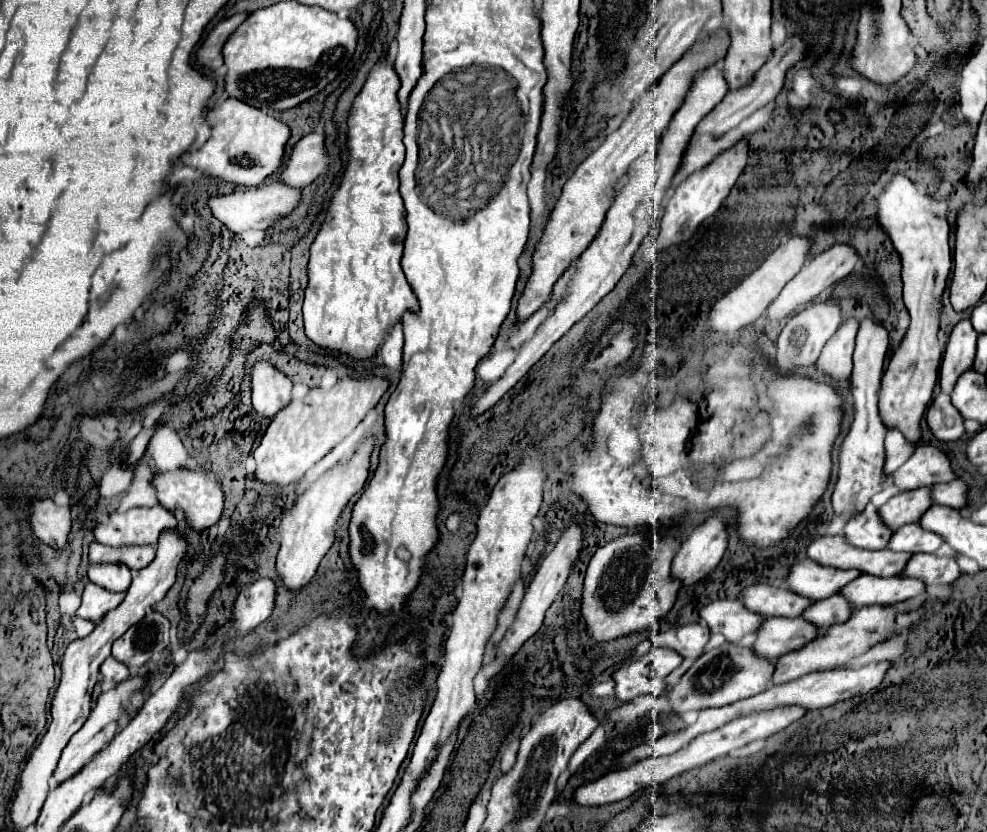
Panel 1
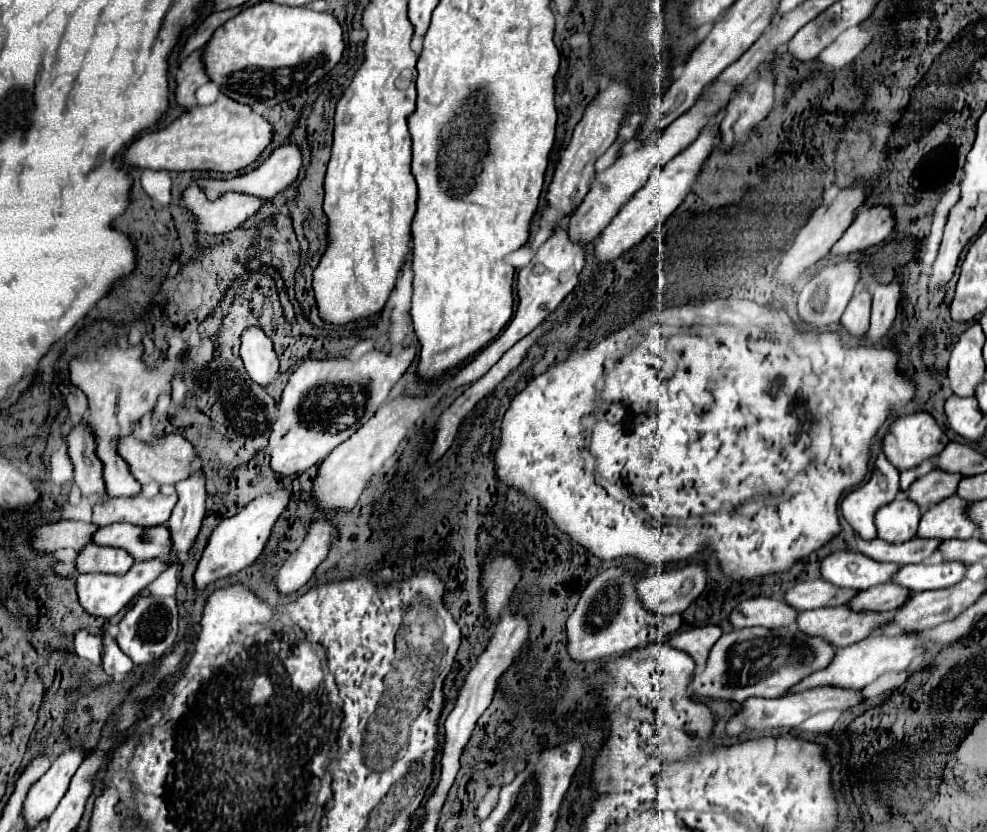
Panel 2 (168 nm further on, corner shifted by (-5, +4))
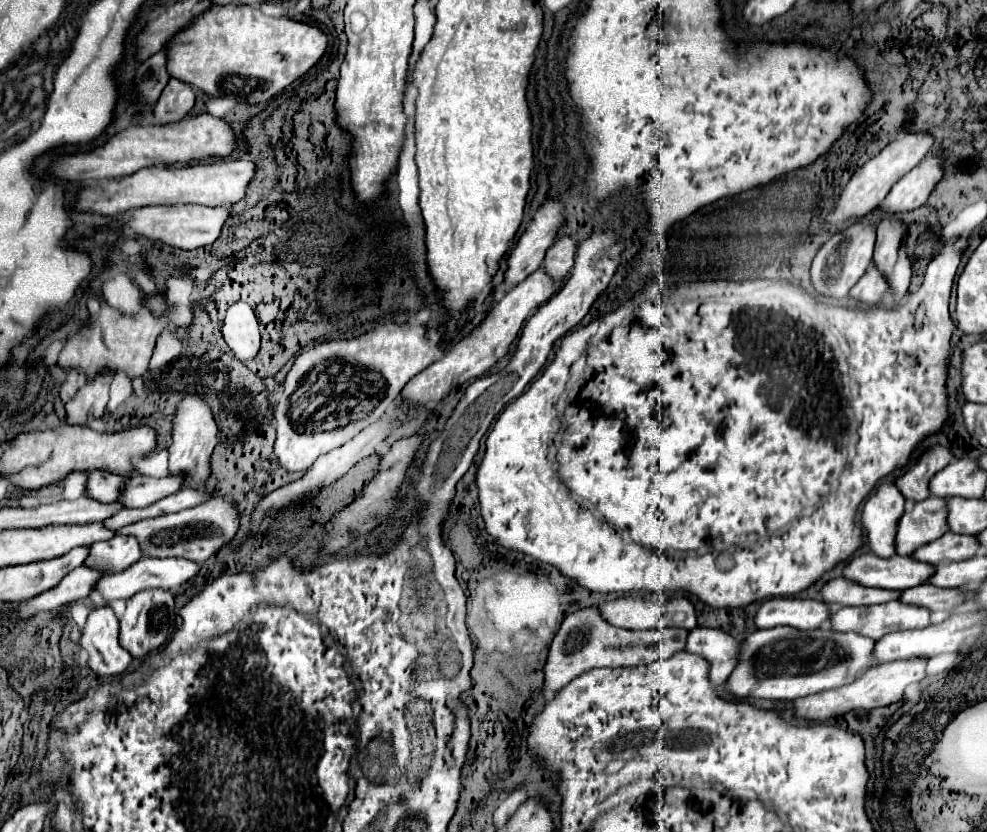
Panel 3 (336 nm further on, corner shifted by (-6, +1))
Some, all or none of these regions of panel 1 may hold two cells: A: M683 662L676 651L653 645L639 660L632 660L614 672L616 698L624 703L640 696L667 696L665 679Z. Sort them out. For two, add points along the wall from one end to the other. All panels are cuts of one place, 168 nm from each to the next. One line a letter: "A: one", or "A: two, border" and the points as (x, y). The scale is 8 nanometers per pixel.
A: one

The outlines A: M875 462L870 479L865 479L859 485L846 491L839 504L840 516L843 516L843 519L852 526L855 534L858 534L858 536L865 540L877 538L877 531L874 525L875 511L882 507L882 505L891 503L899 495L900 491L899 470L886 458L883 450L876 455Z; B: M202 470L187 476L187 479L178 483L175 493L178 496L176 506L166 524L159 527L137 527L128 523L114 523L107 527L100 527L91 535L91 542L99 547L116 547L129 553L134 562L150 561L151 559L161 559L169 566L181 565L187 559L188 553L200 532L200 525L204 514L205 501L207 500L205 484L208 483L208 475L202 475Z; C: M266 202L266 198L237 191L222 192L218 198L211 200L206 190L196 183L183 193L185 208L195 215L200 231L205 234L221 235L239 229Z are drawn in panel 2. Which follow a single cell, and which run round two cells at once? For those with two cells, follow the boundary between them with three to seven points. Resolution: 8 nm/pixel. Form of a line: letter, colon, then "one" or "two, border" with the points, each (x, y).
A: one
B: two, border (165, 524), (170, 540), (170, 550), (166, 556), (166, 561)
C: one

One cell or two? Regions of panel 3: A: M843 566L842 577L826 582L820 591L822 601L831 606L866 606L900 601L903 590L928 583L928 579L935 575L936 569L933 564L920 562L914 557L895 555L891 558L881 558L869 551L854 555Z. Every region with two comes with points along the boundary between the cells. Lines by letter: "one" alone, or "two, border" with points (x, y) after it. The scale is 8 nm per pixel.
A: two, border (842, 577), (847, 577), (863, 585), (898, 589), (901, 591)

